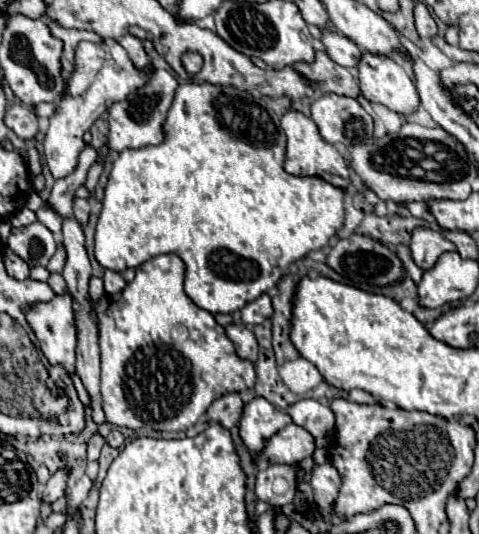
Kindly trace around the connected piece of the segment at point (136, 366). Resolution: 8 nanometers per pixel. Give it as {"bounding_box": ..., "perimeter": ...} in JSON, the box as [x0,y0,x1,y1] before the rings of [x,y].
{"bounding_box":[90,254,254,432],"perimeter":[[[164,254],[146,260],[136,268],[136,276],[128,282],[122,294],[104,294],[98,302],[90,302],[98,324],[100,368],[102,368],[102,398],[108,418],[114,426],[132,430],[152,428],[180,432],[194,426],[210,404],[226,392],[246,394],[254,388],[254,364],[236,356],[234,344],[214,316],[198,308],[184,292],[186,266],[176,254]]]}

